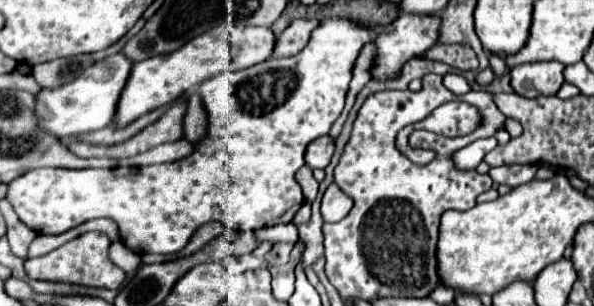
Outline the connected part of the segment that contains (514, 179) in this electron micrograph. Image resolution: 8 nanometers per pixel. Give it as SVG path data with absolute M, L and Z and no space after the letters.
M508 164L508 166L498 166L498 168L490 168L490 178L496 182L496 184L508 184L510 188L514 186L520 186L520 184L526 184L534 178L534 164Z

